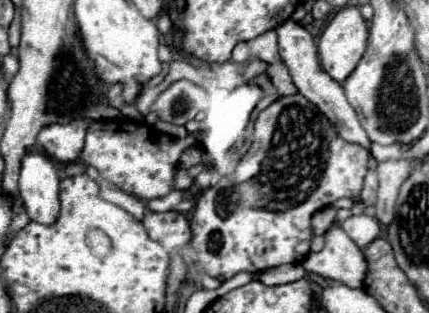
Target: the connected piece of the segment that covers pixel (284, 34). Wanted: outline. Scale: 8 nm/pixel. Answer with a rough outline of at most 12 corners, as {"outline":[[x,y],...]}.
{"outline":[[276,28],[278,52],[298,92],[338,136],[370,152],[342,86],[320,68],[312,34]]}

